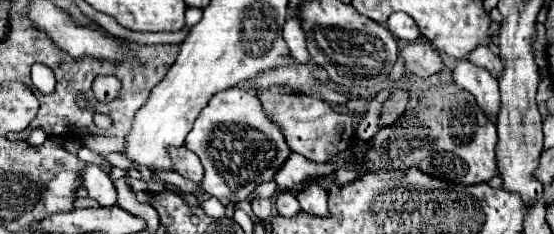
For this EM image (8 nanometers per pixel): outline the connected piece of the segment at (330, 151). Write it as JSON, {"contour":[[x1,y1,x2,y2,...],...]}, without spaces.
{"contour":[[272,86,272,90,254,90,254,94,258,94,268,118,280,126,288,148,312,162,328,162,338,152,348,150,356,144,352,116,336,114,328,102,320,98,308,98,308,94,284,94,280,86]]}

